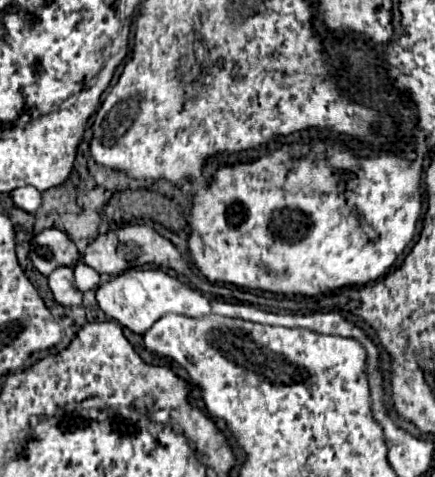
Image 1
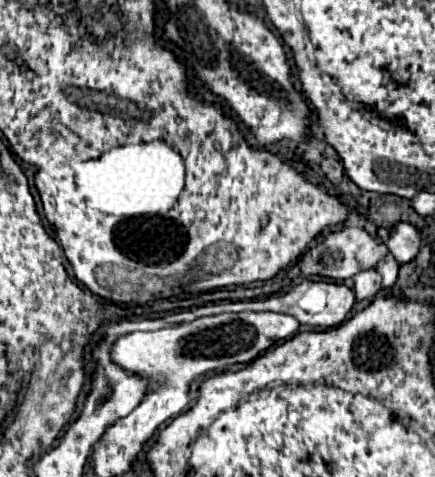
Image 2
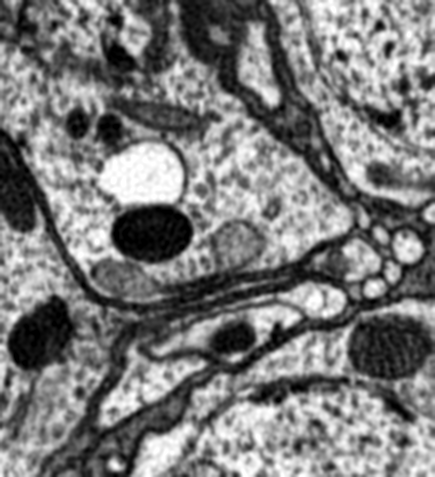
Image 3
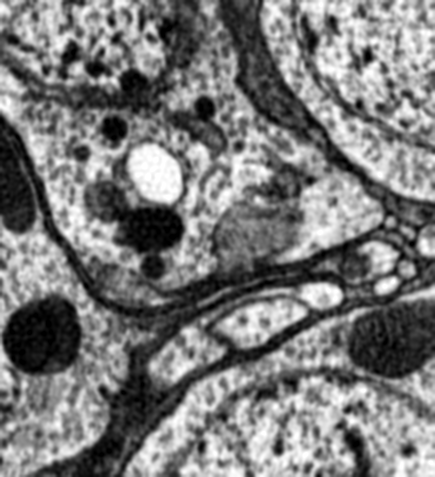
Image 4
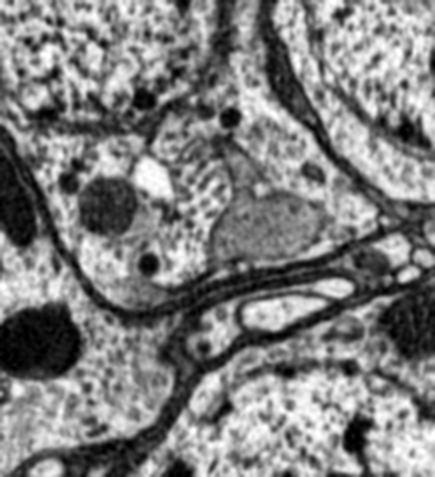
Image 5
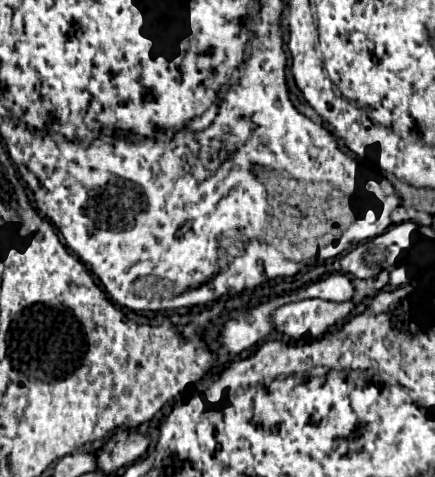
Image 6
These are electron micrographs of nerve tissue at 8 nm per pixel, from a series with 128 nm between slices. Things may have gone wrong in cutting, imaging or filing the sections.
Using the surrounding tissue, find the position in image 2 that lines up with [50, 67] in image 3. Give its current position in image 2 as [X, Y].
[52, 73]

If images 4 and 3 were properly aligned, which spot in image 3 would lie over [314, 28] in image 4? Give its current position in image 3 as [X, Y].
[318, 18]

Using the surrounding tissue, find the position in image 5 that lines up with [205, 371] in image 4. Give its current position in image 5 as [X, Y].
[204, 367]

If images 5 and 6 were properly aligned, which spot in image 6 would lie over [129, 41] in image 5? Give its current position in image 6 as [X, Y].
[128, 37]

